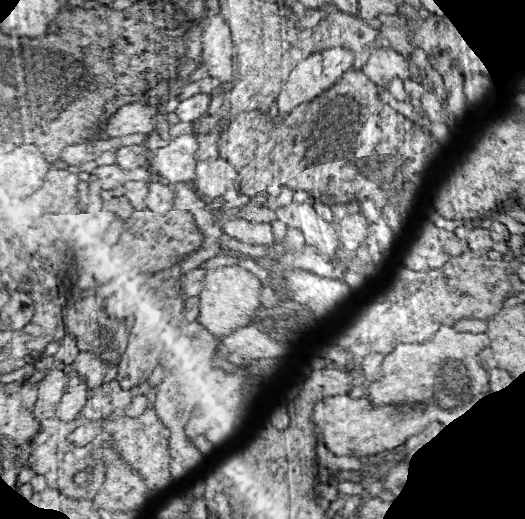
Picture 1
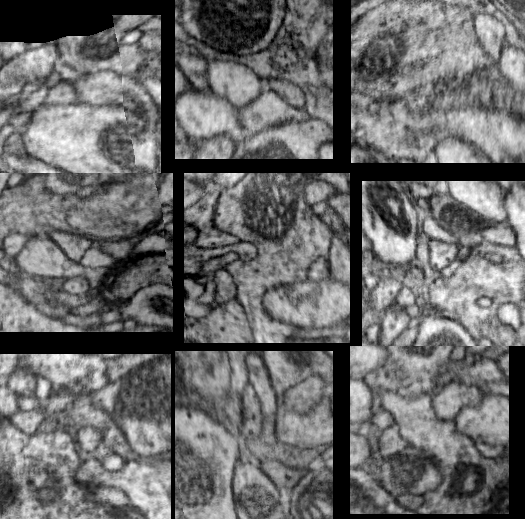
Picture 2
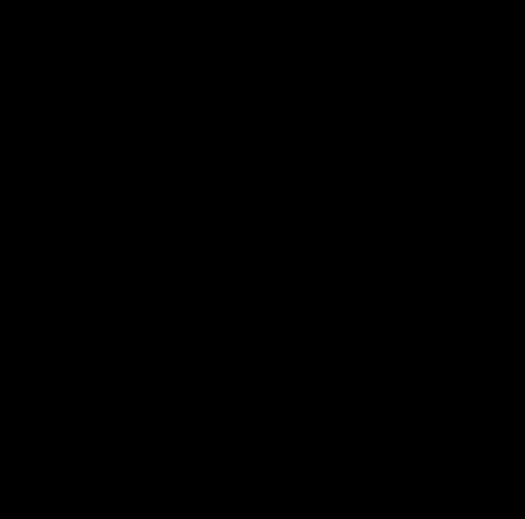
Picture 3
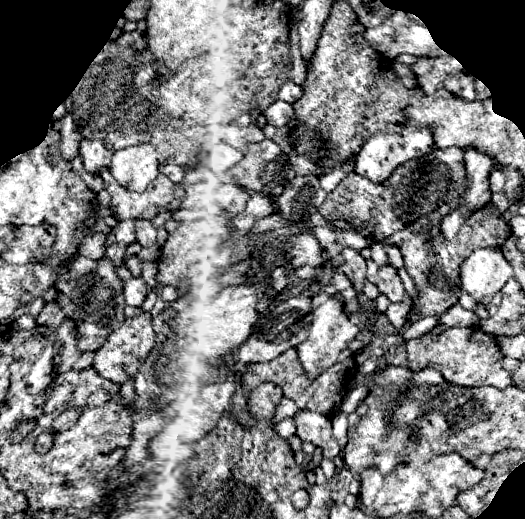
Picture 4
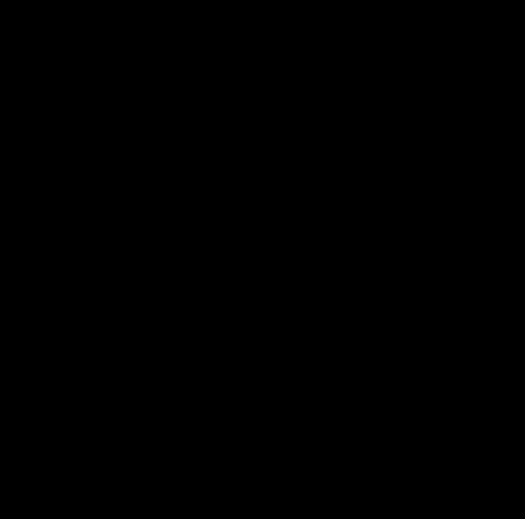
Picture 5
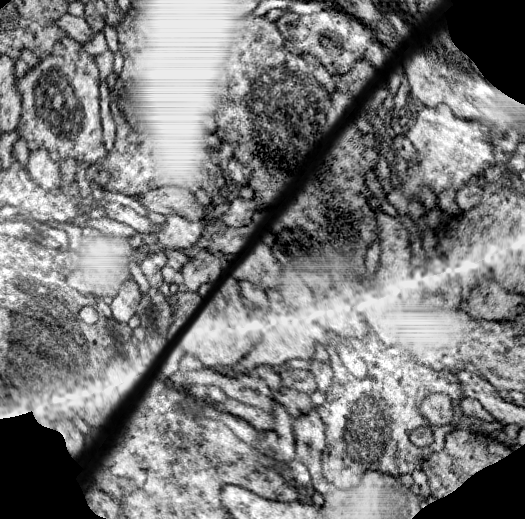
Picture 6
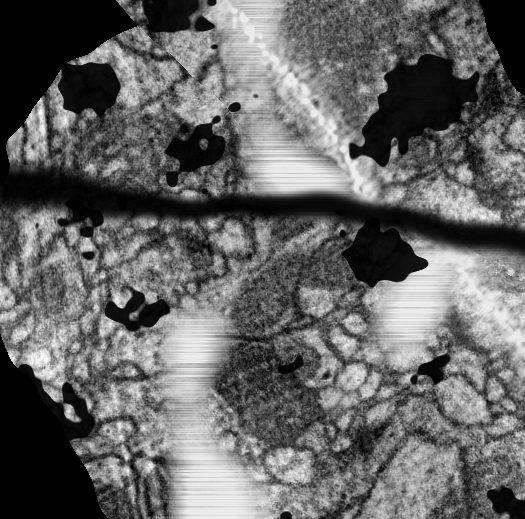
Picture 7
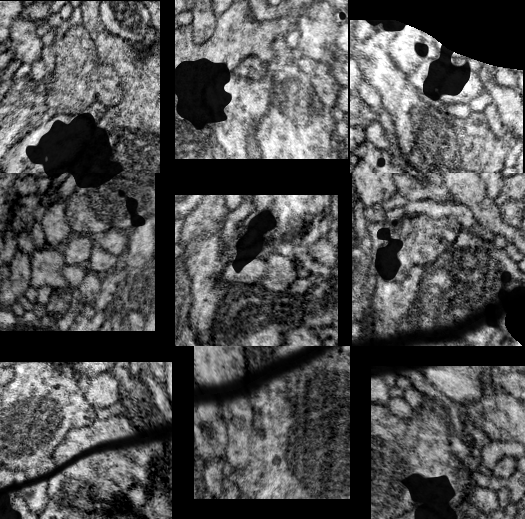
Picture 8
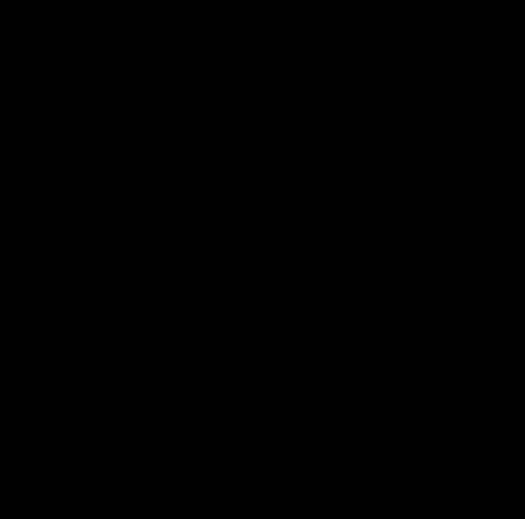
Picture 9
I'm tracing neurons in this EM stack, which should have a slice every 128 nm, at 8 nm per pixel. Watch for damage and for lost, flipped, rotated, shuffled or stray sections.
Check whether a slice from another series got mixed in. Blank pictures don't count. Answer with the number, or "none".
2

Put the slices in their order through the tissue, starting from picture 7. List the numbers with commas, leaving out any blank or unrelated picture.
7, 8, 4, 1, 6

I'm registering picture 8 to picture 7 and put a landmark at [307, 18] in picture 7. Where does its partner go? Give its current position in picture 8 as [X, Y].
[388, 470]

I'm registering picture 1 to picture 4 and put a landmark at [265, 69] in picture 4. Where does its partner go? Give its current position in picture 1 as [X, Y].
[169, 67]

